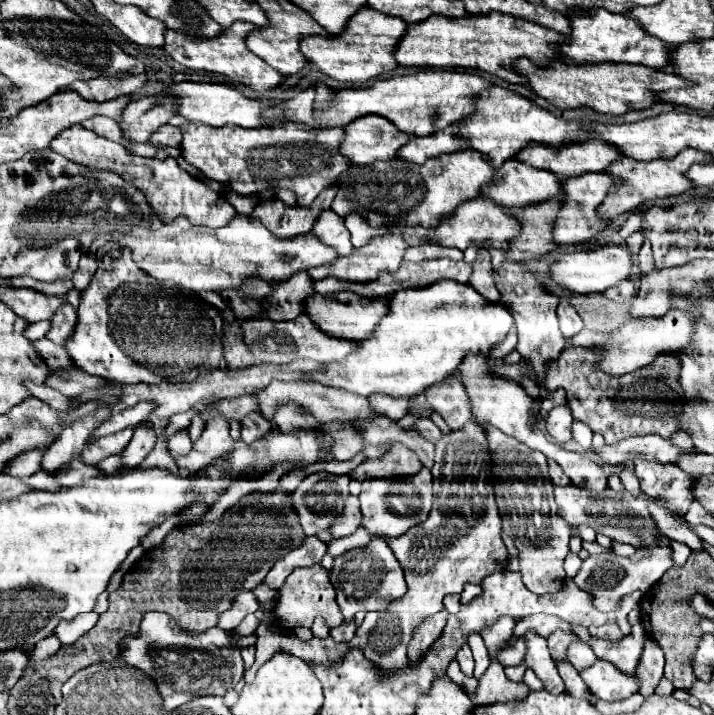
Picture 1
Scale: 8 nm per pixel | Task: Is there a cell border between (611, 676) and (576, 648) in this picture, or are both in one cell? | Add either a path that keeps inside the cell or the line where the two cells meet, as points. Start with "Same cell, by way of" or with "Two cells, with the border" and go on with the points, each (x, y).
Two cells, with the border (580, 673), (583, 670), (586, 670), (587, 668), (593, 666), (593, 664), (595, 664), (595, 662), (597, 662), (598, 659)

